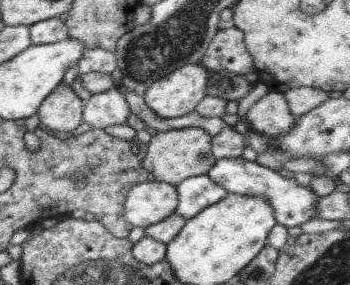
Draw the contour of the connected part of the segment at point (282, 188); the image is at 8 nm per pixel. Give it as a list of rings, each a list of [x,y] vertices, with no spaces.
[[[242,157],[215,159],[207,175],[216,185],[224,188],[233,196],[265,196],[274,207],[276,222],[286,227],[300,226],[316,215],[318,196],[312,192],[310,187],[300,186],[294,178],[284,177],[278,171],[262,166],[256,161],[248,161]]]

